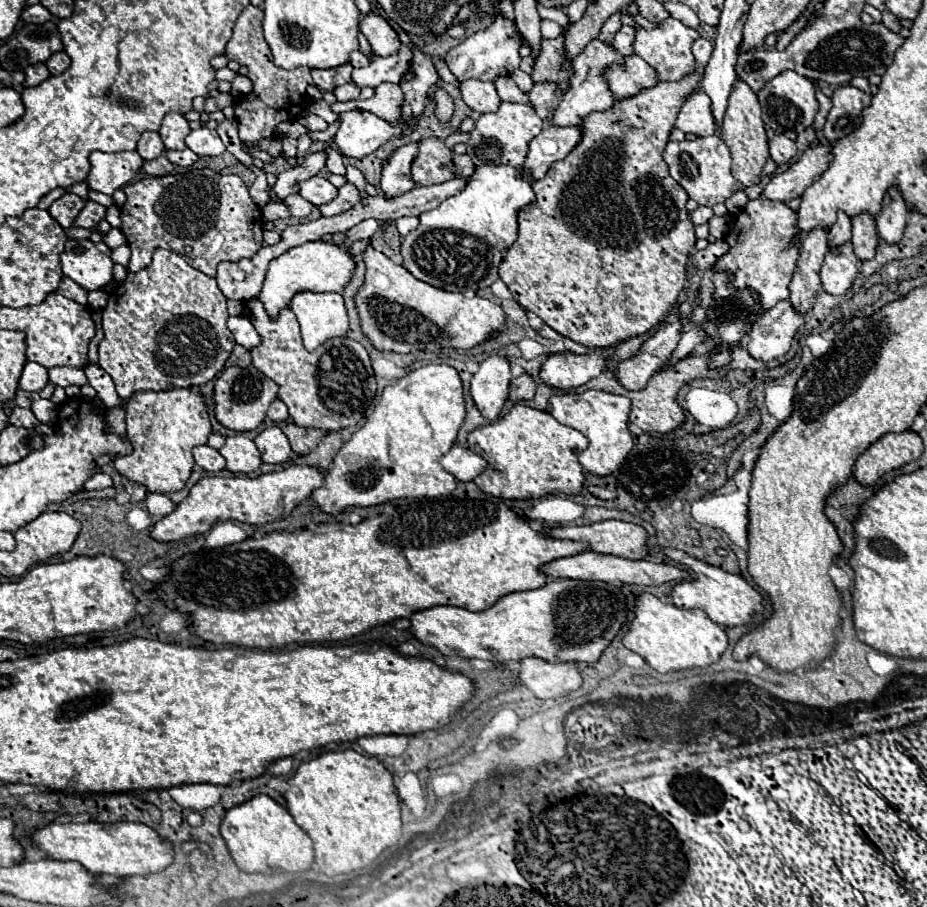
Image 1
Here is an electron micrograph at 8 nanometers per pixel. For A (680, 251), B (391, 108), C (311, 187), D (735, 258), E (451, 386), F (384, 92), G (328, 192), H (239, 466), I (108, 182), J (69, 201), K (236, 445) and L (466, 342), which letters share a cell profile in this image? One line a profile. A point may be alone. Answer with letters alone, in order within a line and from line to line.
A
B F
C G
D
E
H K
I
J
L

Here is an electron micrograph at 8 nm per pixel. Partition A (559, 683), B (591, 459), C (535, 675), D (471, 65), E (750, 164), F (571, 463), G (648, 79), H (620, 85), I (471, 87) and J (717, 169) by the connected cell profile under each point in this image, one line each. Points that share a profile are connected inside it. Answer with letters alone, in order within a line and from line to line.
A C
B
D
E
F
G H
I
J

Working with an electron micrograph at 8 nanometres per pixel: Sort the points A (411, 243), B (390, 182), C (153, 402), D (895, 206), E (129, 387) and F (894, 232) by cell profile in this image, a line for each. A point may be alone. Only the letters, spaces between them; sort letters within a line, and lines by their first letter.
A
B
C
D F
E

